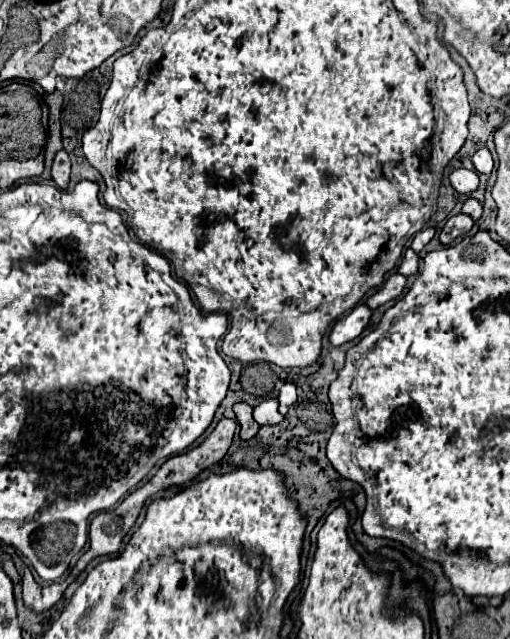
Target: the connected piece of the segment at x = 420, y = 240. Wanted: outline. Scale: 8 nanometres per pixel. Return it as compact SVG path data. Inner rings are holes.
M426 228L426 230L418 232L410 248L412 248L414 252L420 252L420 250L422 250L422 246L426 246L426 244L428 244L428 242L434 238L434 234L436 234L436 230L434 230L434 228Z

